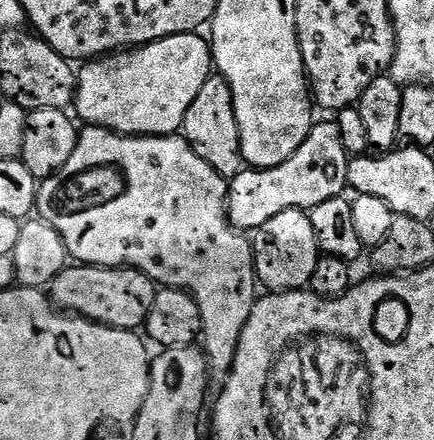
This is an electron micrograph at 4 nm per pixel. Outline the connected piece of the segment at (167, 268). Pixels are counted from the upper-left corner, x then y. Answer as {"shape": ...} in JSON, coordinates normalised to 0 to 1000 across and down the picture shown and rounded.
{"shape":[[[194,286],[182,302],[177,339],[168,339],[168,350],[150,375],[131,393],[122,393],[111,407],[97,409],[90,418],[81,475],[88,495],[101,498],[131,530],[141,530],[141,548],[150,548],[150,566],[157,582],[175,600],[205,607],[304,607],[309,616],[323,616],[343,627],[348,636],[369,655],[403,652],[410,661],[431,661],[449,677],[454,693],[463,702],[468,723],[468,757],[463,764],[463,786],[477,805],[477,839],[488,864],[521,864],[539,834],[546,811],[548,784],[555,761],[565,757],[565,734],[574,730],[574,711],[583,711],[583,693],[592,677],[592,627],[588,620],[588,564],[581,545],[558,525],[548,525],[532,509],[532,498],[523,489],[523,420],[525,409],[512,407],[431,325],[431,318],[410,305],[399,307],[272,307],[267,298],[247,298],[237,289]]]}

